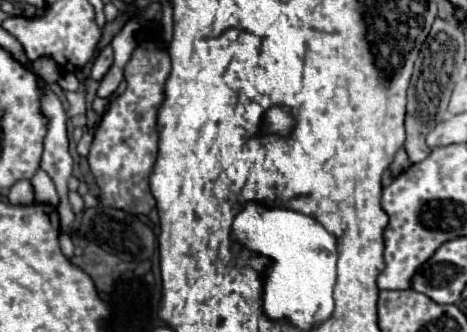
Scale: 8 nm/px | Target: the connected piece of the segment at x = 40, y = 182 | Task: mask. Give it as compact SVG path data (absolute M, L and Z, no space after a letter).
M37 170L37 174L31 178L31 184L35 188L35 202L49 202L51 206L57 206L59 196L55 190L53 180L49 178L49 174L45 170Z

